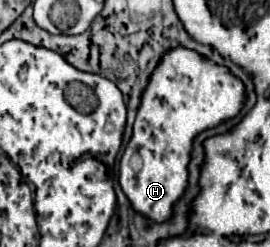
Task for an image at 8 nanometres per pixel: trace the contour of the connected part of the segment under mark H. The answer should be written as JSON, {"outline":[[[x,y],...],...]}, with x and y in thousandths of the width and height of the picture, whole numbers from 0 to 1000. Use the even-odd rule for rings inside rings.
{"outline":[[[637,198],[637,215],[607,215],[607,247],[578,263],[578,296],[563,296],[563,328],[548,328],[548,360],[533,360],[489,555],[441,660],[444,757],[481,806],[496,854],[570,903],[622,895],[644,862],[644,822],[696,765],[696,668],[711,644],[719,563],[748,530],[793,522],[815,498],[867,482],[904,417],[911,352],[837,263],[770,247],[763,231],[741,231],[741,215],[726,215],[719,198]]]}

